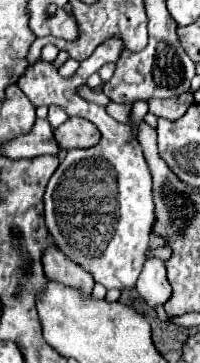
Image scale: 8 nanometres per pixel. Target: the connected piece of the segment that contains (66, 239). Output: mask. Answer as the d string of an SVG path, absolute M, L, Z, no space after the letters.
M107 38L87 60L79 64L77 72L69 78L63 78L53 62L39 60L29 66L17 82L17 86L35 106L59 104L69 116L85 118L101 132L101 142L95 148L65 154L47 184L43 202L47 230L55 246L81 268L85 268L93 280L103 284L107 290L127 290L135 286L155 218L151 174L139 142L131 138L131 128L113 120L105 108L85 102L75 94L75 88L85 84L87 76L97 72L107 62L117 62L121 50L125 50L121 38Z

